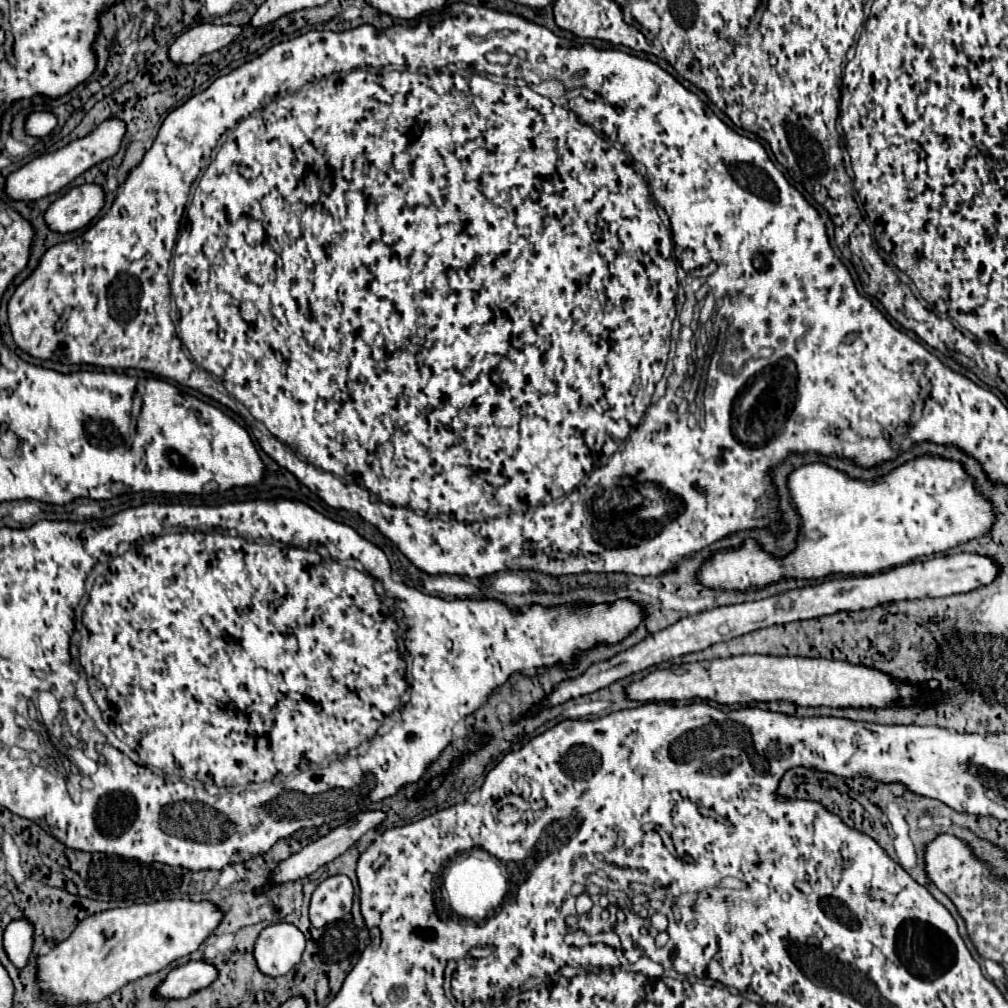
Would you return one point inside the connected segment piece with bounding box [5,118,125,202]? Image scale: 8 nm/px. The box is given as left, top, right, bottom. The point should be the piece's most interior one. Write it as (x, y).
(45, 175)

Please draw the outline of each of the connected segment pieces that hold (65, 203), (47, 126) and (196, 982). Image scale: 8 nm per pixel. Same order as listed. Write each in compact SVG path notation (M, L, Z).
M97 184L75 186L49 204L43 218L49 230L67 234L85 228L103 208L103 190Z
M31 112L25 120L25 132L33 138L49 136L57 126L57 118L53 112Z
M187 962L173 968L167 978L155 988L155 998L179 1000L209 986L217 978L217 970L207 962Z

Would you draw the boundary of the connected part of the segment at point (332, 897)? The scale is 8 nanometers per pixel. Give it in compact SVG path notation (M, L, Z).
M329 876L317 886L311 898L311 924L321 928L331 920L340 920L351 912L353 904L353 884L347 876Z

